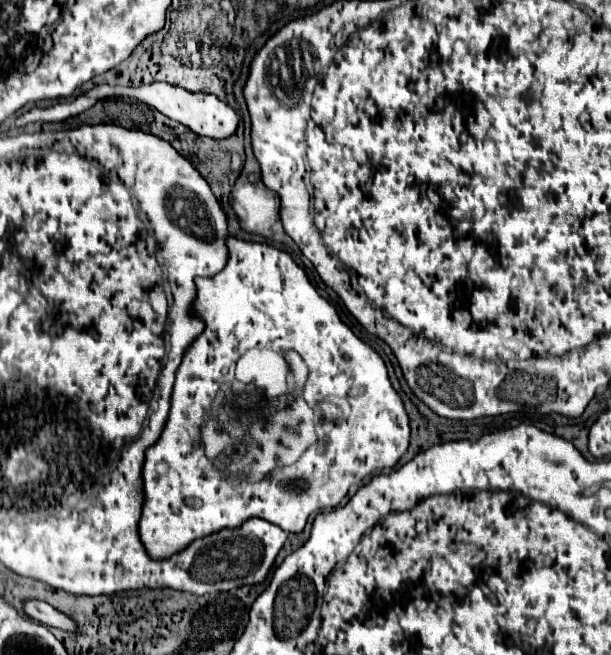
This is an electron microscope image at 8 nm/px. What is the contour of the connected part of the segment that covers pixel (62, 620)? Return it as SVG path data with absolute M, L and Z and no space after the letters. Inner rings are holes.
M24 599L24 601L22 601L22 607L24 607L24 613L26 613L30 619L34 619L34 621L38 621L38 623L42 623L42 625L56 627L56 629L66 629L66 631L74 631L74 629L76 629L74 621L72 621L68 615L56 611L56 609L54 609L52 605L48 605L46 601Z

